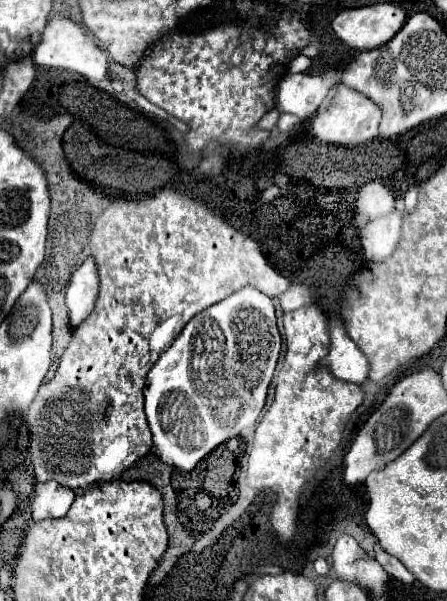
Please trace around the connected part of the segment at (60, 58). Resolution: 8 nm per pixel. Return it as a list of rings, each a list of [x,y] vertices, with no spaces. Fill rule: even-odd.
[[[52,16],[50,22],[46,24],[46,30],[42,34],[42,42],[34,50],[34,62],[38,66],[46,68],[62,68],[62,70],[72,70],[82,74],[84,78],[92,80],[106,80],[110,72],[110,62],[108,56],[98,48],[96,40],[78,24],[74,24],[66,16]]]

